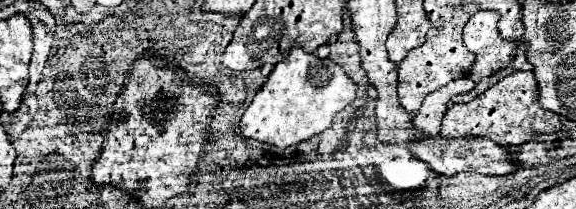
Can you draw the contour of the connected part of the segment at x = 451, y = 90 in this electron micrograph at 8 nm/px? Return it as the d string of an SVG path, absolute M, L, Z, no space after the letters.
M464 77L451 81L441 89L429 93L425 97L419 113L413 115L413 125L427 135L437 135L439 119L443 119L443 115L445 115L447 103L453 97L469 92L474 86L475 83L469 77Z

